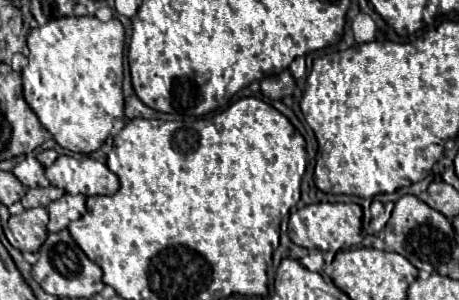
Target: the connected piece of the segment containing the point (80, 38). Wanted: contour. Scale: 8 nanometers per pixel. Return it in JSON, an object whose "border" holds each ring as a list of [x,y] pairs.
{"border":[[[68,16],[39,25],[28,34],[30,64],[22,70],[24,78],[24,98],[30,108],[40,118],[42,126],[54,136],[54,140],[78,154],[90,154],[98,150],[104,140],[110,136],[114,120],[124,116],[124,98],[122,98],[122,58],[124,58],[124,28],[112,18],[100,22],[94,16]]]}

